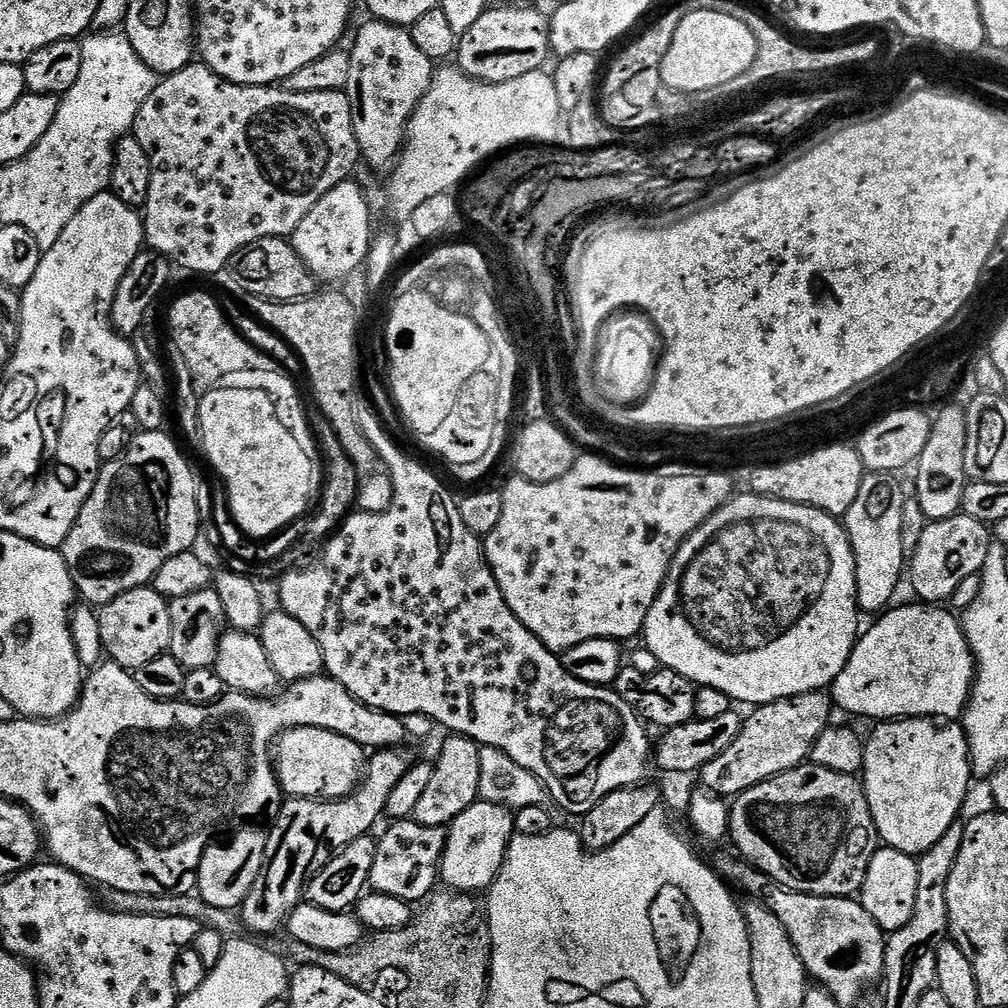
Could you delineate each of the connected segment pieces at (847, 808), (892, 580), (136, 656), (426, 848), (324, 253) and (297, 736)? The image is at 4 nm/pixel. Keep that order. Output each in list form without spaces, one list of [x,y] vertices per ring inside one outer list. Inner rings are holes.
[[[811,762],[802,763],[794,770],[786,770],[782,774],[778,774],[774,778],[770,778],[766,782],[762,782],[758,786],[754,786],[735,797],[728,809],[728,834],[731,844],[733,843],[737,848],[735,851],[743,859],[747,860],[749,864],[753,864],[758,871],[765,872],[774,884],[780,884],[784,888],[789,888],[795,892],[805,892],[806,894],[814,894],[815,896],[855,897],[859,893],[860,887],[864,884],[866,870],[870,866],[870,858],[874,858],[878,847],[876,823],[870,814],[870,802],[864,793],[863,783],[856,776],[838,774],[834,770],[826,770],[822,766]]]
[[[868,472],[865,475],[862,486],[858,490],[858,498],[854,498],[854,506],[850,506],[850,510],[844,517],[842,523],[845,532],[848,533],[848,541],[852,547],[854,554],[854,562],[856,563],[856,606],[860,609],[861,613],[868,614],[868,612],[876,612],[880,614],[885,611],[893,603],[892,595],[896,592],[896,587],[900,584],[900,579],[905,579],[906,576],[906,548],[904,552],[904,492],[900,489],[900,484],[896,481],[897,477],[891,472]]]
[[[151,586],[135,588],[114,598],[99,609],[98,615],[102,626],[102,646],[113,664],[135,670],[146,666],[146,662],[153,658],[165,655],[170,649],[170,603]]]
[[[411,818],[389,823],[384,837],[379,837],[374,854],[374,870],[368,883],[371,891],[390,894],[409,902],[424,902],[433,895],[432,887],[440,880],[440,859],[448,841],[448,828],[422,826]]]
[[[349,178],[334,186],[334,190],[323,196],[314,210],[310,210],[310,214],[306,214],[306,218],[302,218],[302,222],[298,222],[292,231],[291,246],[298,258],[306,262],[317,281],[344,280],[351,272],[359,273],[368,259],[368,250],[374,237],[372,212],[368,209],[363,190],[354,181]]]
[[[290,728],[275,745],[274,767],[285,797],[340,800],[360,787],[366,771],[366,749],[364,745],[325,728]]]

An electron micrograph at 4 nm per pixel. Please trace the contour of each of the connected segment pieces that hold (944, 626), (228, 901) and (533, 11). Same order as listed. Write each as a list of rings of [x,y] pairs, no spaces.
[[[915,602],[916,604],[904,604],[901,608],[892,606],[887,609],[879,617],[880,620],[868,633],[865,631],[863,635],[857,639],[852,645],[852,653],[846,662],[846,666],[842,670],[842,674],[838,674],[838,678],[830,685],[830,695],[833,705],[837,709],[840,708],[844,712],[849,712],[852,716],[865,716],[871,722],[887,722],[890,720],[906,720],[909,718],[939,718],[944,722],[956,722],[963,717],[964,708],[968,705],[968,699],[972,693],[972,681],[976,679],[976,660],[972,656],[970,646],[964,637],[964,629],[961,621],[947,607],[929,606],[923,602]]]
[[[248,826],[245,832],[240,832],[233,838],[229,844],[219,844],[213,842],[209,844],[207,850],[202,854],[200,866],[194,873],[194,884],[198,889],[198,895],[201,900],[206,901],[210,906],[215,908],[230,908],[233,910],[239,909],[243,905],[244,900],[250,894],[250,886],[254,886],[254,882],[258,878],[258,874],[264,865],[264,855],[266,854],[266,846],[268,845],[268,832],[252,828],[256,826]]]
[[[525,6],[522,8],[494,8],[489,7],[487,12],[466,30],[466,34],[459,37],[455,53],[454,64],[461,72],[470,78],[481,80],[487,84],[497,84],[498,82],[510,82],[514,78],[522,78],[522,74],[541,71],[545,67],[548,56],[550,57],[550,23],[547,15],[543,16],[536,8]]]

